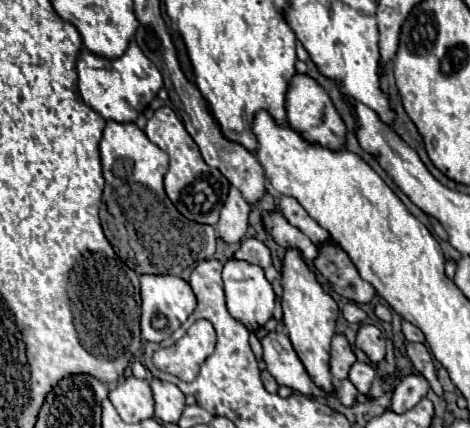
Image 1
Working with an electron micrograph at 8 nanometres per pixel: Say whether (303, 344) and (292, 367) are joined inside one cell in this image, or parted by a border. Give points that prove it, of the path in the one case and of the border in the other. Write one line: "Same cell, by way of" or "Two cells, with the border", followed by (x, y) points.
Two cells, with the border (284, 330), (289, 336), (293, 349), (297, 352), (301, 363), (303, 363), (303, 367), (307, 370), (309, 377), (311, 377), (311, 381), (324, 392)

